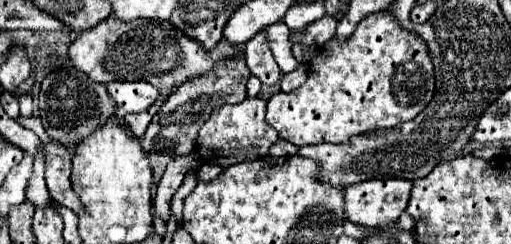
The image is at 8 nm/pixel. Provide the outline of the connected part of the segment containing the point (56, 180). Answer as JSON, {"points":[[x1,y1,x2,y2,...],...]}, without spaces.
{"points":[[36,117,17,118,19,124,32,130,39,136,45,146,45,180,47,190,55,202,61,206,71,208,75,214,79,214,79,198,75,198,75,192,71,190,72,151,57,141,52,140]]}

